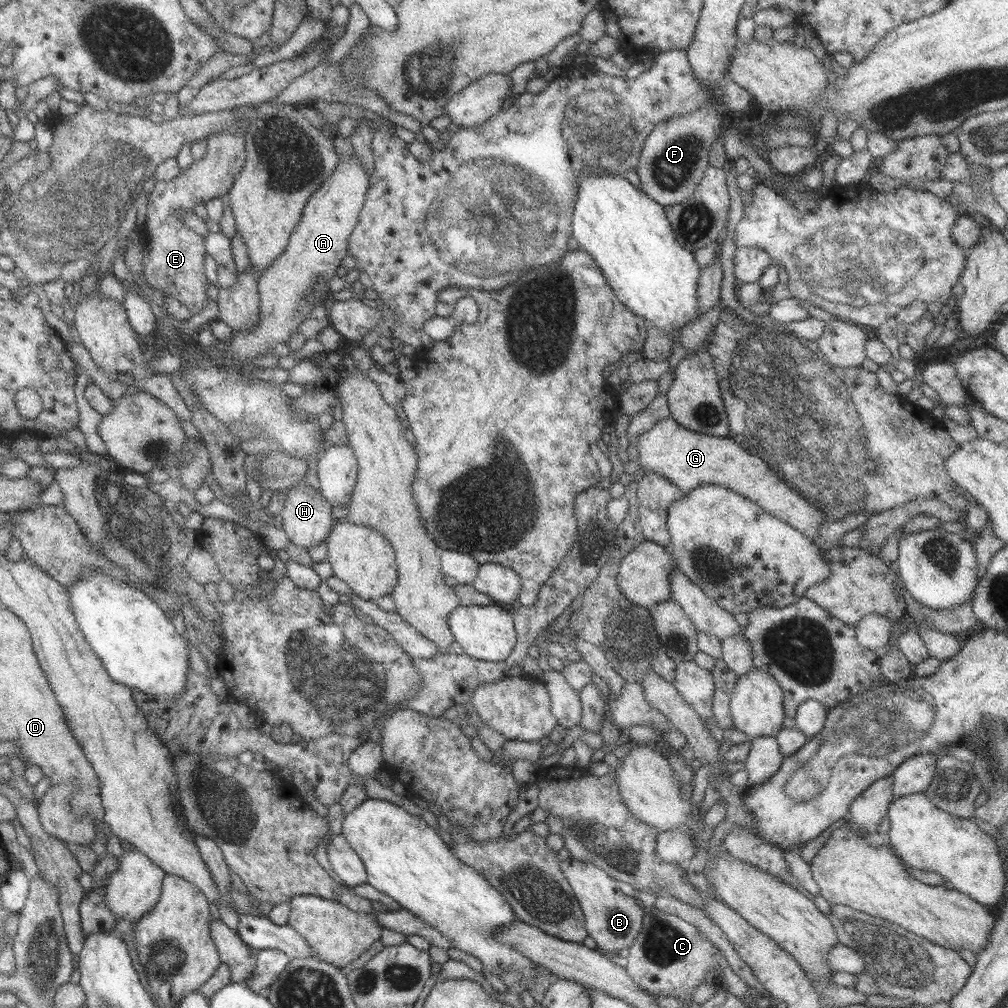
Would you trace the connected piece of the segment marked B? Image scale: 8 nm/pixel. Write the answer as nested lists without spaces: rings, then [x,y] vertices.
[[[572,856],[560,863],[560,868],[564,876],[568,879],[572,890],[575,892],[579,905],[585,914],[585,926],[588,936],[592,937],[598,946],[598,950],[604,953],[615,954],[623,948],[632,946],[636,937],[642,929],[643,909],[638,905],[634,897],[626,895],[620,887],[618,881],[612,878],[605,870],[595,864],[576,860]]]

